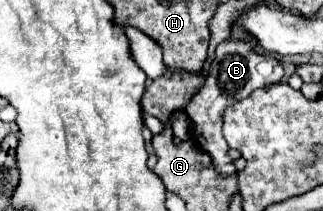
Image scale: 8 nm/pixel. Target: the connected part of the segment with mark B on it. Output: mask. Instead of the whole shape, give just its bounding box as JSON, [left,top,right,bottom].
[184,40,284,178]

